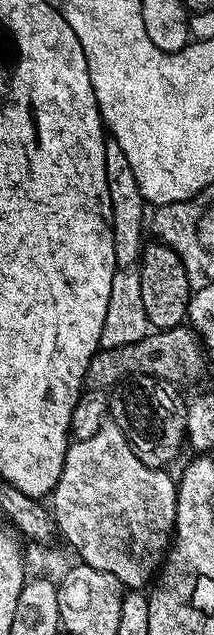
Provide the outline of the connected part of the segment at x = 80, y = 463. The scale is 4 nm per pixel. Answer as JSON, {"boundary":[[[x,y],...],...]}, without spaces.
{"boundary":[[[106,419],[99,431],[95,431],[95,435],[91,435],[91,439],[83,439],[82,441],[74,440],[70,444],[69,449],[65,453],[65,462],[63,463],[63,475],[59,475],[59,483],[55,486],[51,494],[51,512],[52,517],[56,521],[57,532],[65,541],[78,553],[80,560],[86,565],[95,567],[99,571],[107,571],[107,575],[115,575],[115,579],[119,579],[119,583],[129,591],[141,591],[156,578],[164,560],[165,554],[169,551],[169,546],[173,540],[173,528],[175,527],[175,511],[177,510],[177,481],[168,477],[165,469],[152,469],[147,467],[139,459],[139,455],[135,455],[135,451],[129,446],[129,441],[123,435],[123,431],[119,431],[119,427],[112,419]]]}

